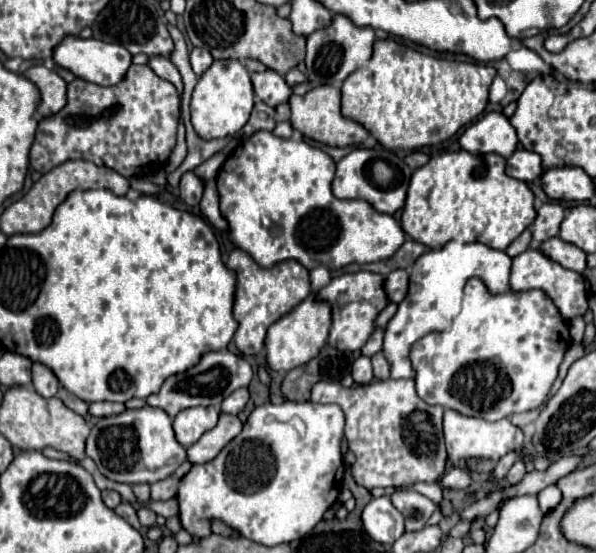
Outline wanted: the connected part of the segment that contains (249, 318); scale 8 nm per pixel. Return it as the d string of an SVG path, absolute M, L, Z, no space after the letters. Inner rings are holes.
M243 249L231 251L227 267L237 273L237 291L235 291L235 301L233 301L233 317L239 323L239 327L235 331L233 341L235 341L237 349L243 355L257 355L265 349L267 329L279 317L289 313L297 303L301 303L311 293L309 271L293 259L281 261L281 263L269 267L269 269L263 269Z

